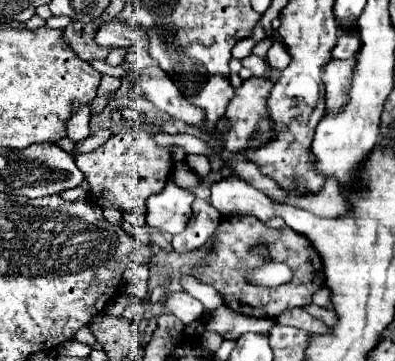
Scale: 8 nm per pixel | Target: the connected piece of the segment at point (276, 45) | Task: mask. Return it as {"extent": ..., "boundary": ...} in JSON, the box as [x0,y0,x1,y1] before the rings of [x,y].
{"extent":[267,39,289,71],"boundary":[[[279,39],[273,41],[267,57],[269,57],[269,65],[271,65],[273,69],[283,71],[283,69],[289,65],[289,55],[287,55],[287,51],[285,51],[285,43],[281,43]]]}

